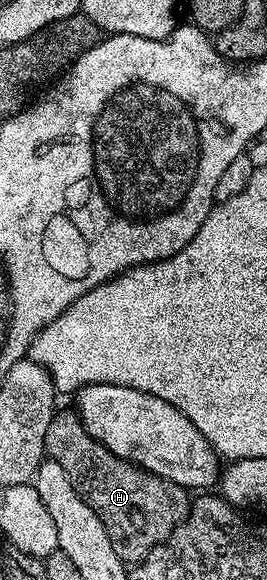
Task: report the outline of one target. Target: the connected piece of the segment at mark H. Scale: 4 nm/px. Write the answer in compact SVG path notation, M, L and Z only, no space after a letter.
M54 412L51 427L47 427L45 455L48 460L59 463L59 467L63 467L63 471L67 471L67 475L71 475L71 483L75 487L75 491L79 491L79 495L87 503L87 507L91 507L91 511L95 511L95 515L99 515L103 527L107 527L107 535L111 539L111 547L115 547L115 555L119 555L119 559L123 562L136 563L145 560L145 556L156 545L165 543L165 540L175 531L177 524L185 520L185 516L189 513L190 490L181 485L172 485L171 482L163 480L159 475L107 451L107 447L103 447L86 431L76 412Z

